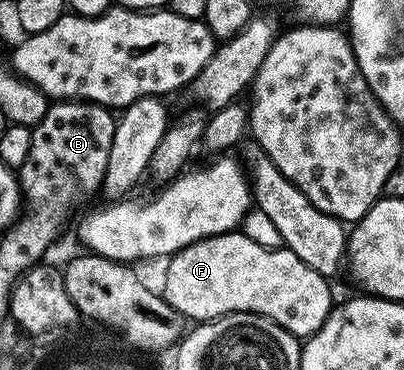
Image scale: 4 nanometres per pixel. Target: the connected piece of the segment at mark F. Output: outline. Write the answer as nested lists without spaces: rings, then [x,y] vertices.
[[[239,229],[227,231],[223,235],[205,237],[170,256],[166,263],[167,272],[163,275],[161,294],[168,305],[187,321],[220,319],[222,315],[248,311],[277,321],[277,325],[281,325],[291,335],[306,337],[321,329],[325,317],[329,317],[333,306],[331,287],[327,284],[330,282],[324,275],[309,269],[309,265],[305,265],[305,261],[301,261],[297,253],[286,250],[282,246],[266,248],[265,245],[251,241]]]

